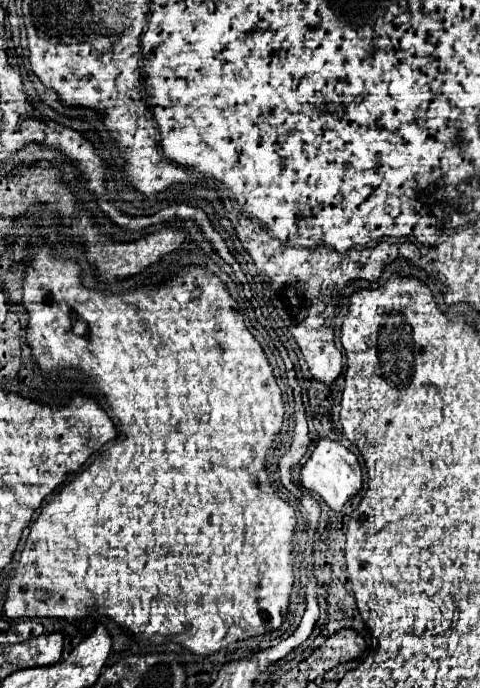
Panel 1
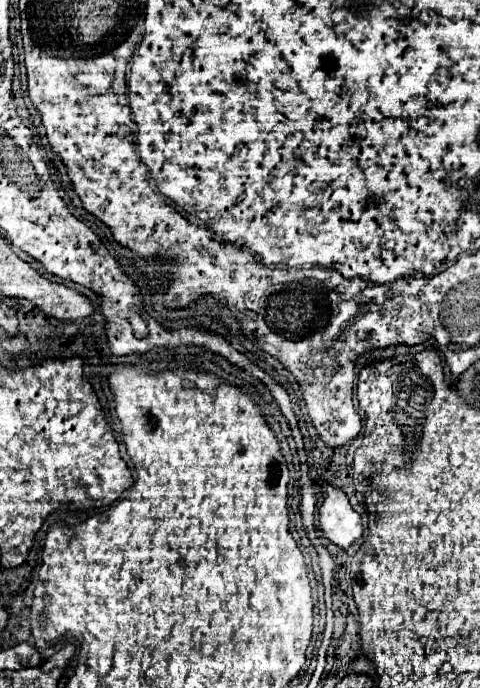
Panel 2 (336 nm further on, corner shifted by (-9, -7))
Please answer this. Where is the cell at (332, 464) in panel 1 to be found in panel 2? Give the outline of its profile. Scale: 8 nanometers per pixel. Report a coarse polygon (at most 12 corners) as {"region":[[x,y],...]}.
{"region":[[326,484],[318,514],[332,544],[362,536],[362,518],[340,488]]}

